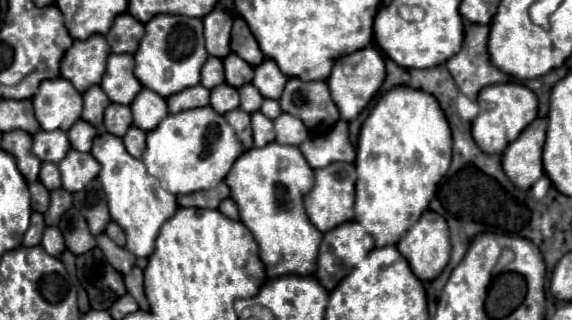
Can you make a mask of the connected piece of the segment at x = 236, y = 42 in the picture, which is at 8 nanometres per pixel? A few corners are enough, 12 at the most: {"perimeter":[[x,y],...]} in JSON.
{"perimeter":[[237,17],[231,51],[257,67],[265,57],[247,23]]}

